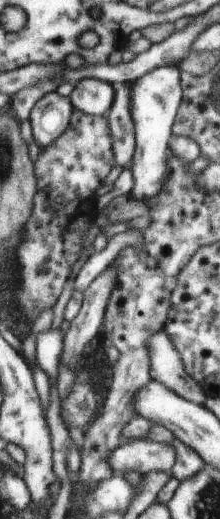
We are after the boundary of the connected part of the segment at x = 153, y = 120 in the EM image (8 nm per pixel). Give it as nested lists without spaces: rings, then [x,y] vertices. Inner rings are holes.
[[[176,65],[163,66],[153,69],[131,83],[131,117],[136,145],[130,169],[134,179],[130,194],[139,201],[157,197],[163,191],[163,185],[169,177],[169,137],[172,135],[172,127],[182,102],[180,74],[181,71]]]

